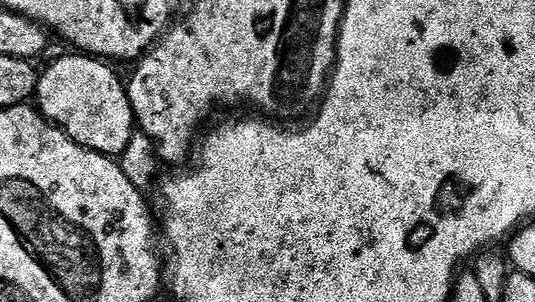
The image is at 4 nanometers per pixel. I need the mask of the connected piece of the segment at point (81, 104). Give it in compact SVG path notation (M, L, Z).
M74 54L55 60L47 69L42 69L37 89L37 107L43 117L56 124L69 134L81 146L94 152L100 152L112 158L122 157L123 151L129 146L131 135L137 129L133 106L127 97L126 83L114 72L110 63L90 54Z

